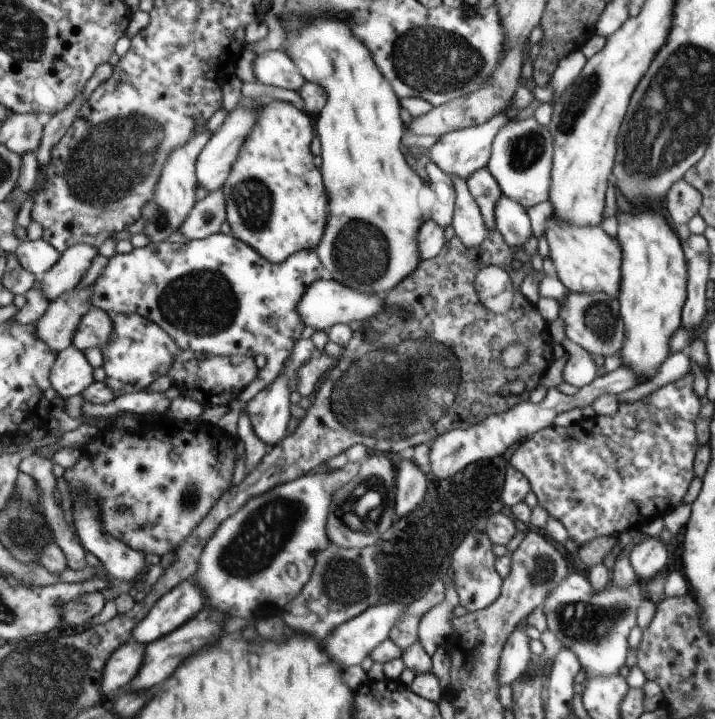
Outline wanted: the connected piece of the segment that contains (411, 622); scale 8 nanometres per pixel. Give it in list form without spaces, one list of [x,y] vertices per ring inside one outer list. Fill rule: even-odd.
[[[436,580],[432,584],[432,588],[427,590],[424,596],[416,599],[410,606],[406,606],[404,614],[398,618],[398,622],[392,626],[389,639],[400,648],[400,650],[408,650],[412,644],[416,644],[419,640],[419,622],[428,610],[433,606],[440,604],[445,598],[445,584],[443,580]]]

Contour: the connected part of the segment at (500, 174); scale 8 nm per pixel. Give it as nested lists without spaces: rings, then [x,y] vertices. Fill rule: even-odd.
[[[532,117],[522,121],[510,120],[504,127],[501,127],[501,130],[494,136],[487,168],[499,185],[503,195],[514,200],[514,202],[518,202],[518,204],[527,210],[548,200],[551,192],[552,164],[553,140],[551,133],[548,128],[535,122]]]

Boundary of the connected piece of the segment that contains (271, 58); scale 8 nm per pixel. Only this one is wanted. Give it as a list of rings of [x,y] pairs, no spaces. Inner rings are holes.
[[[283,51],[258,52],[252,68],[257,82],[268,86],[278,86],[298,92],[306,84],[296,64]]]

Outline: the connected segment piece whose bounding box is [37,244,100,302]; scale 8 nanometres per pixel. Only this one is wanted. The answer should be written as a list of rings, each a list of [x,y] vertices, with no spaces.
[[[78,244],[69,248],[58,264],[38,280],[37,286],[44,290],[51,302],[60,298],[60,294],[74,290],[86,278],[94,258],[98,255],[98,247],[90,244]]]

